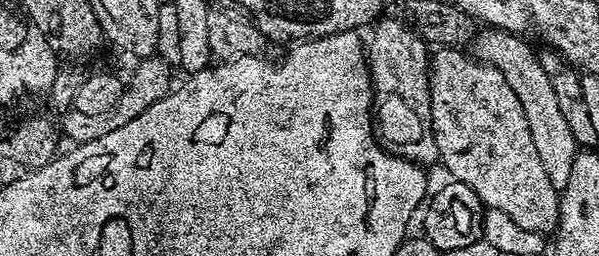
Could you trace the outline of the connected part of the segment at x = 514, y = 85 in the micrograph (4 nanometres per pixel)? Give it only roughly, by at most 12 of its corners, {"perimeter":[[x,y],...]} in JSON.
{"perimeter":[[491,26],[473,58],[520,97],[548,181],[566,187],[576,144],[523,36]]}

